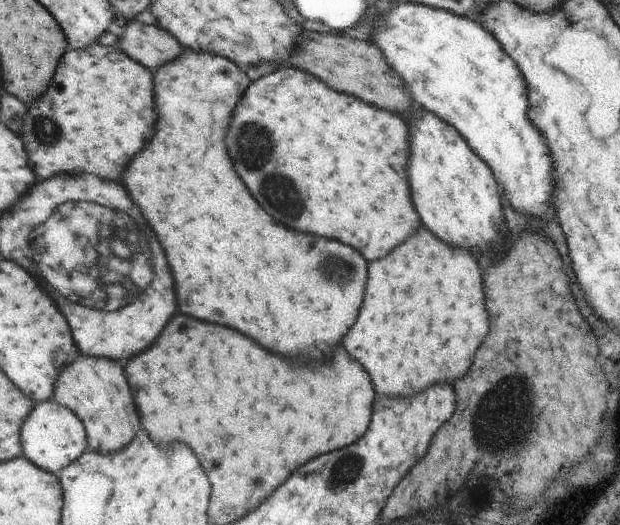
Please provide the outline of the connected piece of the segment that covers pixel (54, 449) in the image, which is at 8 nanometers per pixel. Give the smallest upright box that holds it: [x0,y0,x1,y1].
[20,398,88,476]

